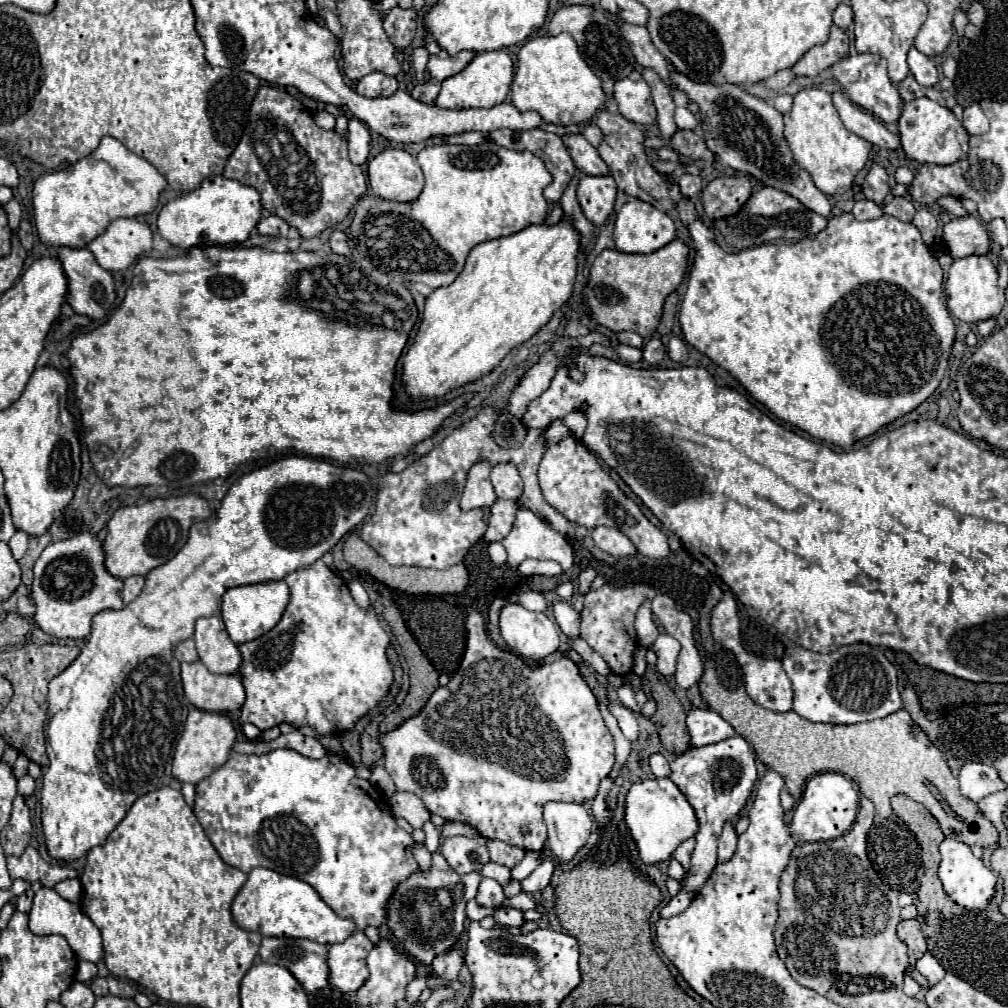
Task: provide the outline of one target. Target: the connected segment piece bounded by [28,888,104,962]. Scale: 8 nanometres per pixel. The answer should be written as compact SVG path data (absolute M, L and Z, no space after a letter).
M42 888L34 894L32 910L28 916L30 916L30 930L34 934L40 934L40 936L60 934L60 936L64 936L80 960L100 962L104 958L102 936L100 936L100 930L96 928L96 924L82 912L82 908L78 904L64 900L54 888Z

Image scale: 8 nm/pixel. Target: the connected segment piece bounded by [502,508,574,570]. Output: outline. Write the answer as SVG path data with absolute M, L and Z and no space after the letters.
M520 508L516 512L516 522L502 544L508 552L506 562L512 568L516 568L526 558L554 560L562 566L562 570L568 570L574 562L572 546L568 540L528 508Z

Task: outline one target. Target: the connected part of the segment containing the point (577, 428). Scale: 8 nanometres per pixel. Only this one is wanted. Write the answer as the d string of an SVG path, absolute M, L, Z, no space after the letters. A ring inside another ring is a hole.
M572 412L572 414L568 414L568 416L564 418L564 424L568 426L568 430L570 430L576 438L580 438L580 436L584 434L584 430L586 430L586 418L584 418L582 412Z

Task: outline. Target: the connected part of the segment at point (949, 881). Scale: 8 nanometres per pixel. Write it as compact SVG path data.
M944 838L940 842L940 856L942 856L942 860L940 860L940 868L938 868L938 878L942 880L946 894L956 904L960 904L960 906L964 906L968 910L986 908L988 900L994 896L994 884L996 884L998 876L990 868L986 868L980 858L976 858L972 854L968 844L958 842L954 838Z

